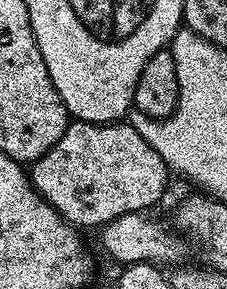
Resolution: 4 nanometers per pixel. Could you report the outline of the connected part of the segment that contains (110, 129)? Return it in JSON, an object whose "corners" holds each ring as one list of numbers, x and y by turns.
{"corners":[[70,120,67,131,51,151,44,153,38,161,32,162,31,180,33,189,63,220,70,225,100,227,119,219,119,215,143,213,152,210,152,205,165,193,165,184,171,178,169,166,163,163,159,151,151,147,148,136,133,125,114,123,96,125,86,121]]}

